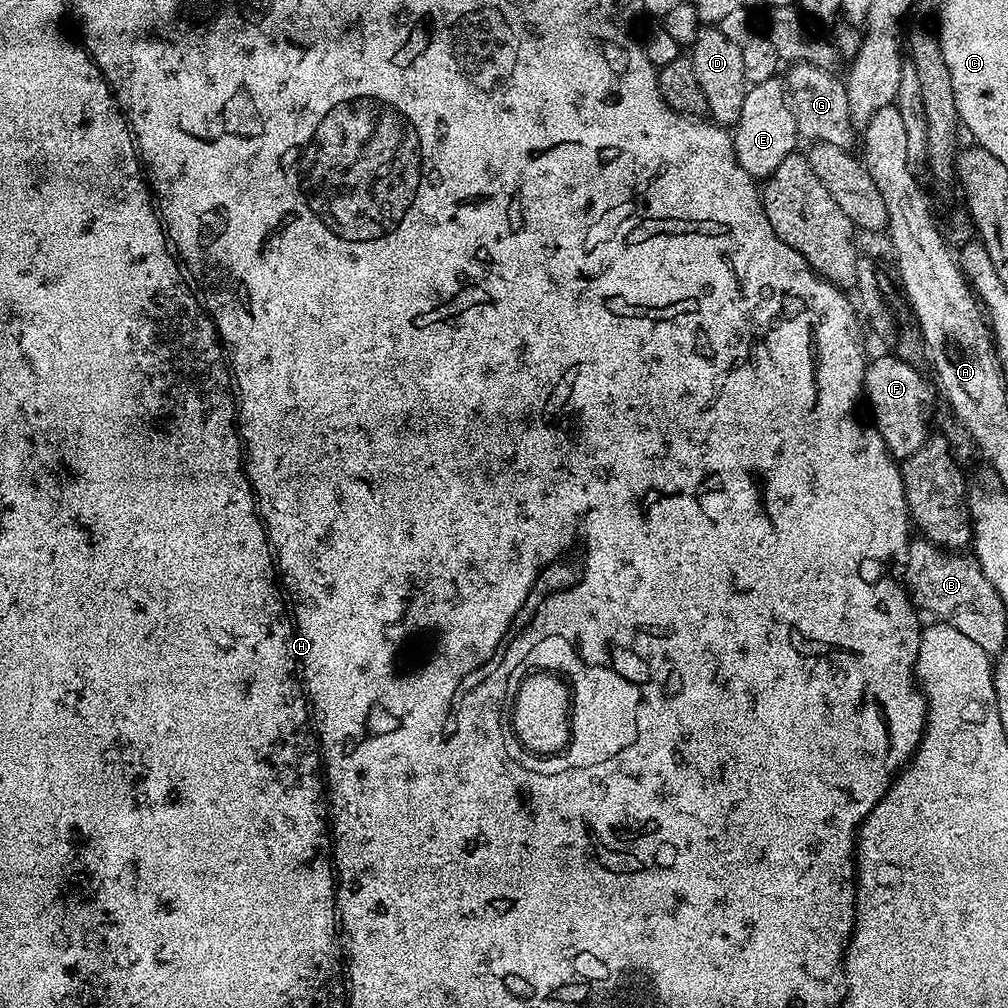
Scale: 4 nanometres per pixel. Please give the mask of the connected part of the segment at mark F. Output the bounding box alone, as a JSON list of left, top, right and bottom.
[863,355,938,462]

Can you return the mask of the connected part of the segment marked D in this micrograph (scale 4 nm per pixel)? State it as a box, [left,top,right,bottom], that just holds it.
[690,26,750,126]

